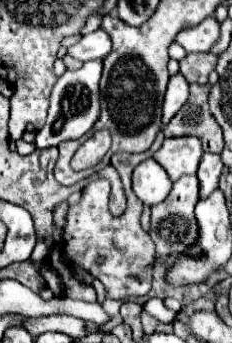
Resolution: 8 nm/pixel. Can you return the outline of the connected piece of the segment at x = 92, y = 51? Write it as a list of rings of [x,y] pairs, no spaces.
[[[97,29],[89,35],[83,35],[79,43],[69,47],[69,55],[81,61],[91,61],[91,59],[103,59],[105,55],[109,55],[109,49],[111,49],[109,33],[103,29]]]

